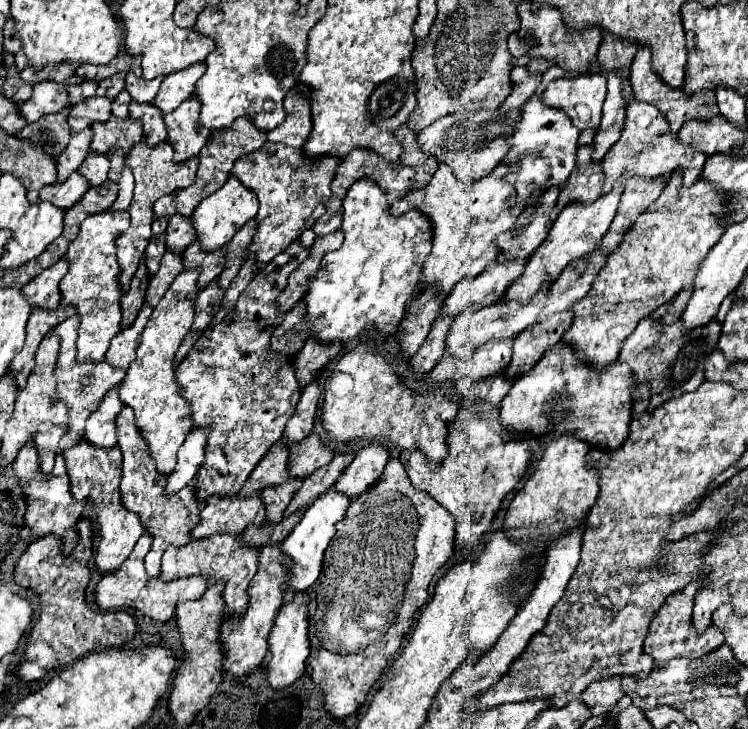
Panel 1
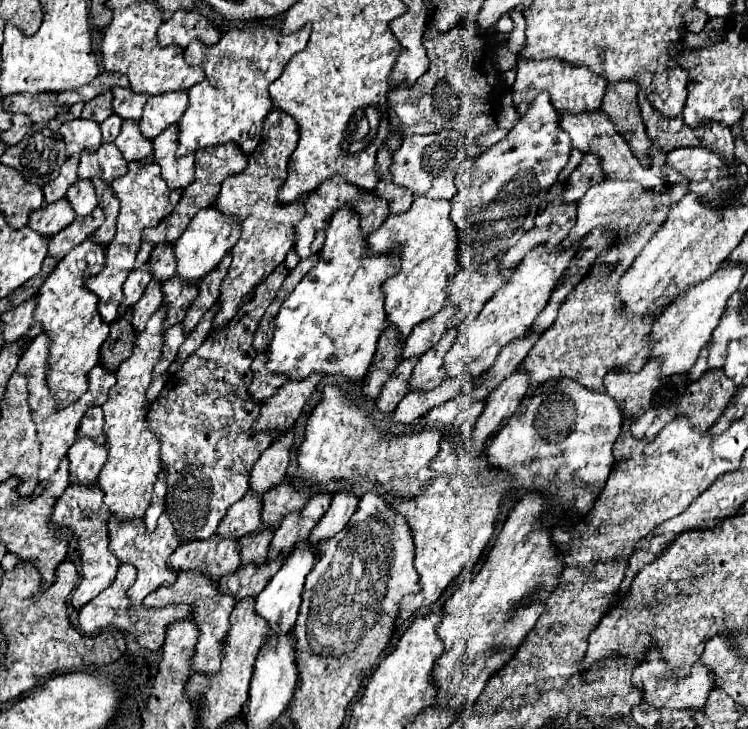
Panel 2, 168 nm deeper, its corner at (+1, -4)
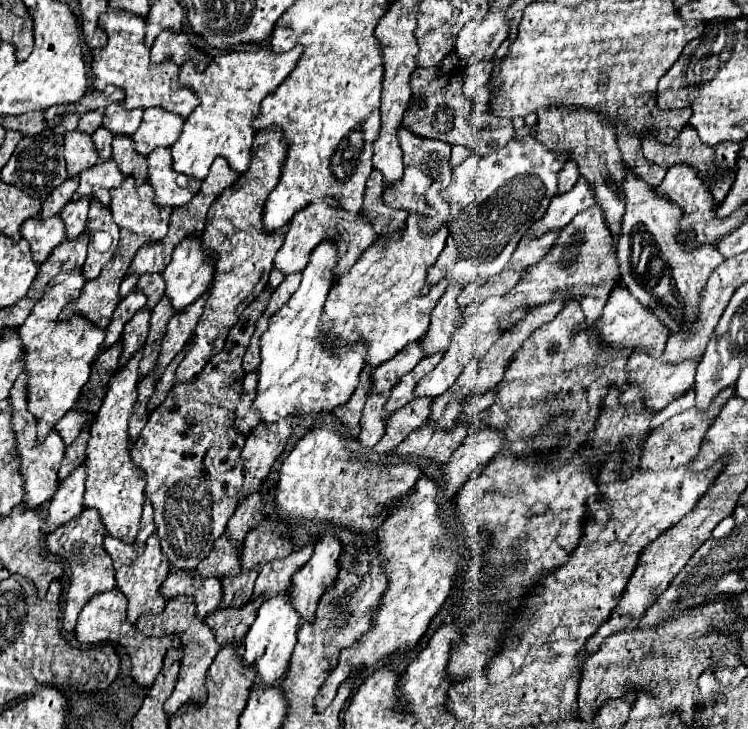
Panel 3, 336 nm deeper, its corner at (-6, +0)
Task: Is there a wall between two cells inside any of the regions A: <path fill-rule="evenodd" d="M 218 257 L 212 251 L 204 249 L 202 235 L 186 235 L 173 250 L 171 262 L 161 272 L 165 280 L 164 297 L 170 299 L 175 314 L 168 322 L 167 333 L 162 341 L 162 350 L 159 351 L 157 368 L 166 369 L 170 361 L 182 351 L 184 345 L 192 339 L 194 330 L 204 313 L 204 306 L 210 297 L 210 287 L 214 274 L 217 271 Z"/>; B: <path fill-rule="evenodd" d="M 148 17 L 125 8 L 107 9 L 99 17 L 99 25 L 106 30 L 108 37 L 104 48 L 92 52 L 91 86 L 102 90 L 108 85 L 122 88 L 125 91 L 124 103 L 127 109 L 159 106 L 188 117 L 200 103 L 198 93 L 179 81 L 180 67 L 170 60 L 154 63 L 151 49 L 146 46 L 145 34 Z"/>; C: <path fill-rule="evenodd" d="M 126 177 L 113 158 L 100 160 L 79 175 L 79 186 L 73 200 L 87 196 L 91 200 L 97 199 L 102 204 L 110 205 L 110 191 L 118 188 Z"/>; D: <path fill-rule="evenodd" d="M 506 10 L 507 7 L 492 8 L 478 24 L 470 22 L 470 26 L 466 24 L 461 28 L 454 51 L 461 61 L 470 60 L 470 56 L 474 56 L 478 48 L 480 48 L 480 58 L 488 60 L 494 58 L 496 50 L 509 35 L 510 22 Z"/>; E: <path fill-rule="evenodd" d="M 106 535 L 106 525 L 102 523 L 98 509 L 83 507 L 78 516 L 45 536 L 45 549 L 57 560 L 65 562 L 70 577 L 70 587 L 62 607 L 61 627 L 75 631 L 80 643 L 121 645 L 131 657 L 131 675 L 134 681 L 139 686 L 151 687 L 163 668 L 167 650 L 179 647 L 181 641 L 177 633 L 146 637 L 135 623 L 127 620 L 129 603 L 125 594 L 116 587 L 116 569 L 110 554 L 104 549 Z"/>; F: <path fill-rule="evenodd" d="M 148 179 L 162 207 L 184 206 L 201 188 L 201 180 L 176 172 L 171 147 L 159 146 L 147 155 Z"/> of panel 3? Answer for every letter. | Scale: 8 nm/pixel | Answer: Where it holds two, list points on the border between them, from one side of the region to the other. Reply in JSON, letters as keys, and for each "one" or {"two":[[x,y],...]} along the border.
{"A":{"two":[[209,290],[201,293],[185,308],[175,313]]},"B":"one","C":"one","D":"one","E":{"two":[[115,587],[96,593],[81,608],[74,626],[75,630]]},"F":"one"}

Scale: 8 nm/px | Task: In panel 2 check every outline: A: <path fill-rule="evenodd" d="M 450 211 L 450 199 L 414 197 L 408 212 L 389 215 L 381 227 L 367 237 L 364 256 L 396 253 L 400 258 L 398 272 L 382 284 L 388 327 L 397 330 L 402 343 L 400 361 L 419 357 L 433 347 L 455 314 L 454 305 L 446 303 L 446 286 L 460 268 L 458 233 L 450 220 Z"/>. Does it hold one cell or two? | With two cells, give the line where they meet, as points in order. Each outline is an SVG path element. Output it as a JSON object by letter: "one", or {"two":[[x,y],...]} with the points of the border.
{"A":{"two":[[446,303],[429,318],[420,322],[402,343]]}}

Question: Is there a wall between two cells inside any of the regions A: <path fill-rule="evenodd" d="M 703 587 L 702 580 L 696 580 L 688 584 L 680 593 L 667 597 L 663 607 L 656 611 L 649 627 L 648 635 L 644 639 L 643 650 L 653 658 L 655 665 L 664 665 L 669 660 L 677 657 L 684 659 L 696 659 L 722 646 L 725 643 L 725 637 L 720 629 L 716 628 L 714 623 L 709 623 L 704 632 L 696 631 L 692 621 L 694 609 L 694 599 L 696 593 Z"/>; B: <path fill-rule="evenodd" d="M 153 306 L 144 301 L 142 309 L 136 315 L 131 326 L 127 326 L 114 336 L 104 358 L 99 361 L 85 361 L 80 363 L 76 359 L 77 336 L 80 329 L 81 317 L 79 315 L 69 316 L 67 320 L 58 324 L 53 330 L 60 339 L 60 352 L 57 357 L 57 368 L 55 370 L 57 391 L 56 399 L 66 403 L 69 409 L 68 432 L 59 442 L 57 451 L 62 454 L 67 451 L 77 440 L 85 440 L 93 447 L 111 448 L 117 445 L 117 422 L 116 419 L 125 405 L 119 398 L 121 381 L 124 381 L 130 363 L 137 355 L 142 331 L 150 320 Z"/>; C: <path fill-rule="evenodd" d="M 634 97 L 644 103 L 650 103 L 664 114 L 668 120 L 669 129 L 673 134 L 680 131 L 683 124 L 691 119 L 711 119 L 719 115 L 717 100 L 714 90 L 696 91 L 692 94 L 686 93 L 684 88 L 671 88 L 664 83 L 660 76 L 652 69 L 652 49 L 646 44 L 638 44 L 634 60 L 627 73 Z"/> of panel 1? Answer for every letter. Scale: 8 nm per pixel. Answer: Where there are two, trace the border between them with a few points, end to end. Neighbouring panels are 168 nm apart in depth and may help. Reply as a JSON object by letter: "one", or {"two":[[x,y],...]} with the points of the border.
{"A":"one","B":{"two":[[120,383],[114,386],[100,400],[96,409],[85,420],[82,437]]},"C":"one"}

